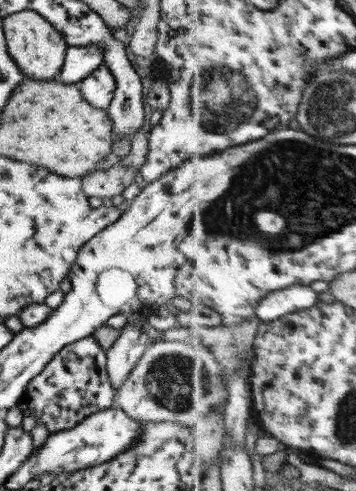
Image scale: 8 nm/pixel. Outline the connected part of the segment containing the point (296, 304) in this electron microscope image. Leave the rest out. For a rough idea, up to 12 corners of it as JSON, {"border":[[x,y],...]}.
{"border":[[293,284],[260,302],[262,322],[311,309],[319,293]]}

